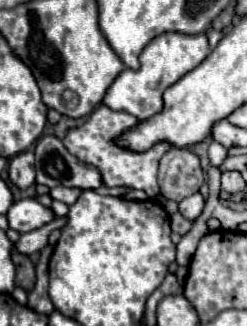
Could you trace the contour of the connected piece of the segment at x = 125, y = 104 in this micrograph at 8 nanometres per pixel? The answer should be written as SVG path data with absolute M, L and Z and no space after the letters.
M182 33L158 35L144 47L140 55L142 67L138 71L124 69L116 77L116 81L108 87L102 103L114 111L126 111L138 117L140 121L148 119L162 111L162 93L170 85L174 85L180 77L196 69L208 57L208 53L210 53L210 47L208 47L208 39L204 33L202 35L182 35Z

